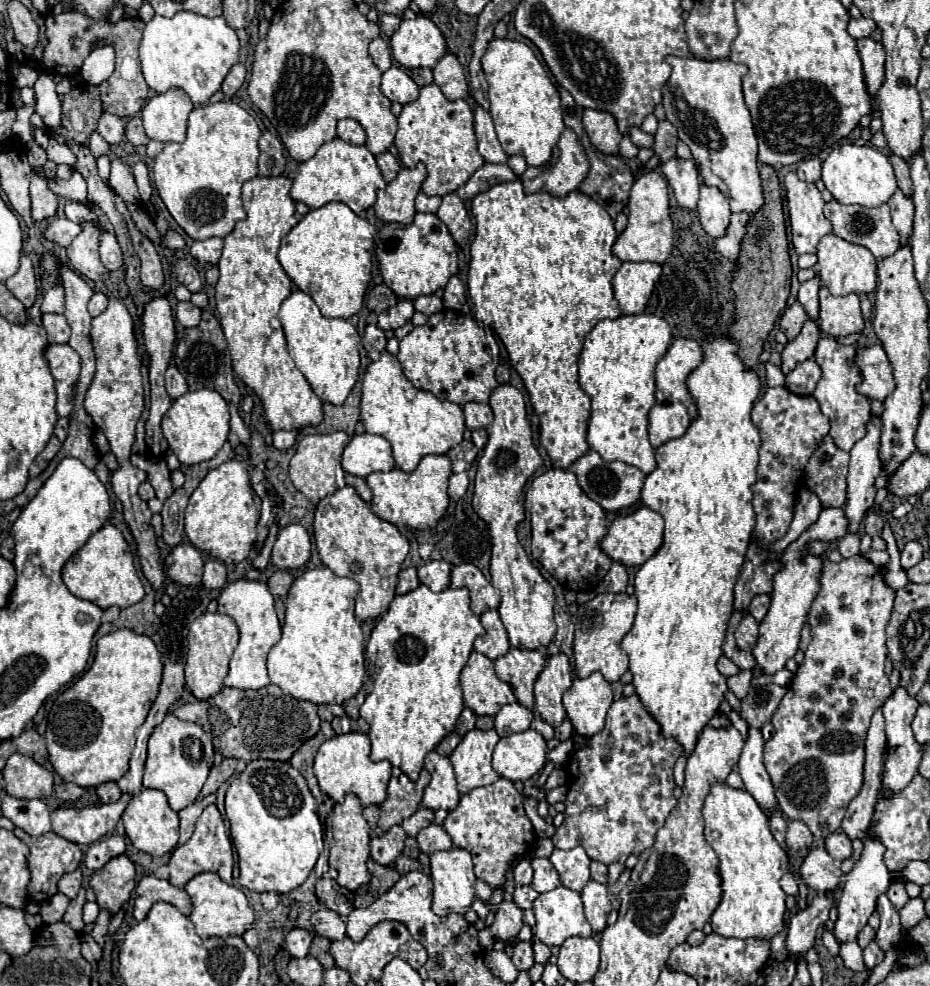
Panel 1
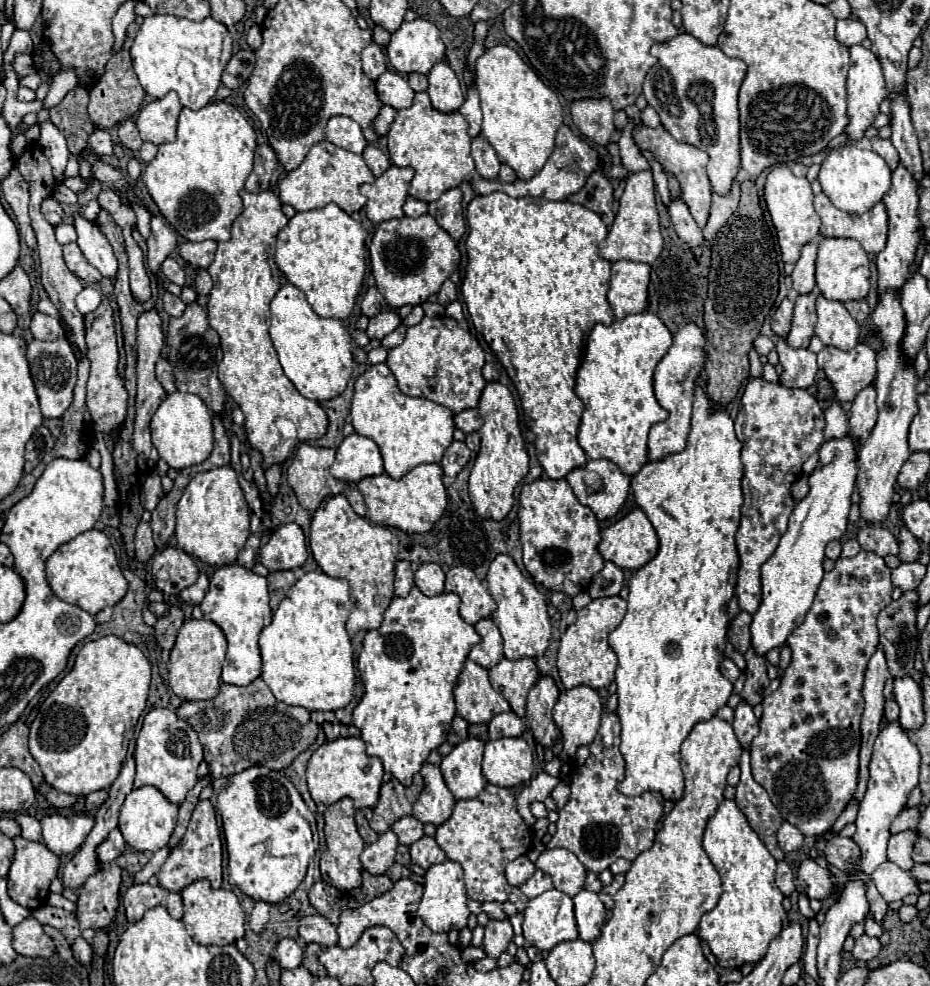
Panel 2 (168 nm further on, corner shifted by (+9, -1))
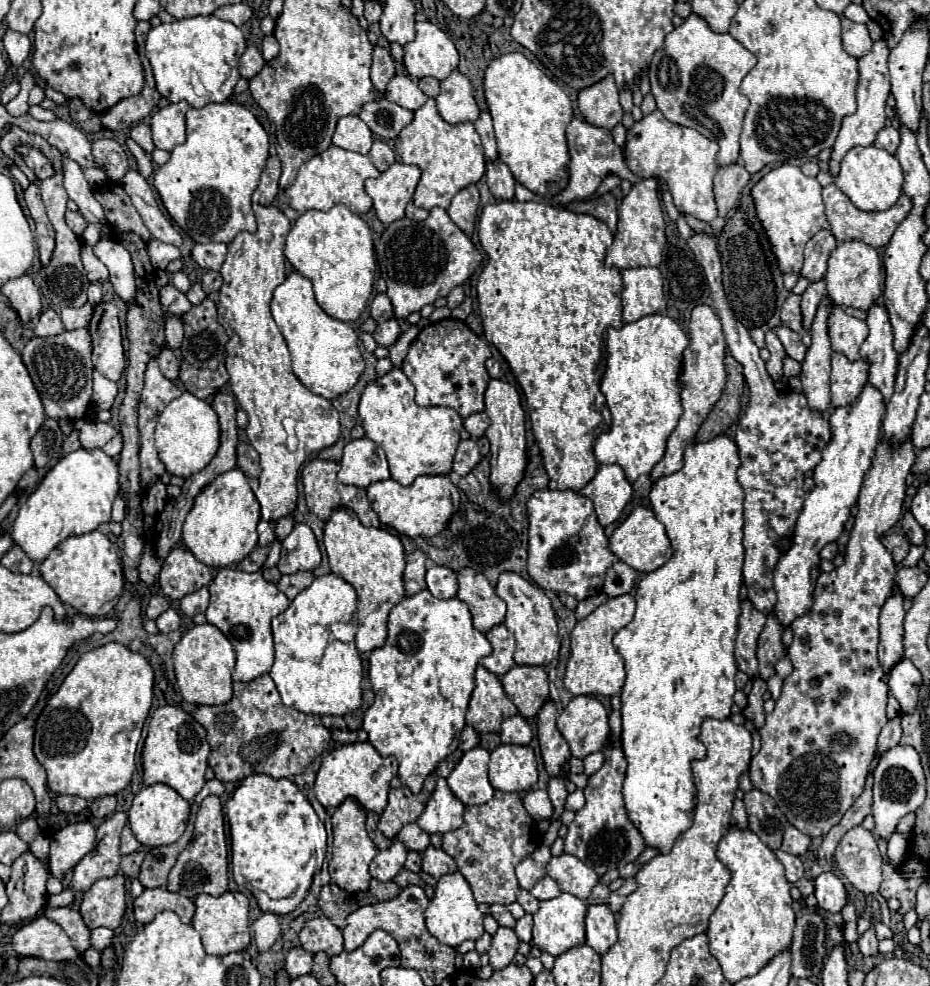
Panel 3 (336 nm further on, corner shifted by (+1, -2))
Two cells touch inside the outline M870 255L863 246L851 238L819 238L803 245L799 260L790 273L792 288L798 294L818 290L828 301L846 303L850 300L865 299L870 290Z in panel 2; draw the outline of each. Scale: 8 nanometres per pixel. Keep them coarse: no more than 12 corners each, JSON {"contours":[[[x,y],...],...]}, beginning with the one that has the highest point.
{"contours":[[[819,238],[816,290],[865,299],[870,255],[851,238]],[[819,240],[803,245],[790,273],[798,294],[816,290]]]}

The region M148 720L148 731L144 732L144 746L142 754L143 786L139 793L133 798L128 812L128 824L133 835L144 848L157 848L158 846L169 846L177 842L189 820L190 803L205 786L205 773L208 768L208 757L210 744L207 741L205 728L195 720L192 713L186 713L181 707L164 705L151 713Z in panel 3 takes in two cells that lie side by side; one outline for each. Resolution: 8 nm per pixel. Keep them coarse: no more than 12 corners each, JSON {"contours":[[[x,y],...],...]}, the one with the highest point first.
{"contours":[[[164,705],[144,732],[143,786],[192,803],[210,744],[192,713]],[[161,783],[141,787],[128,824],[142,847],[181,838],[190,802]]]}

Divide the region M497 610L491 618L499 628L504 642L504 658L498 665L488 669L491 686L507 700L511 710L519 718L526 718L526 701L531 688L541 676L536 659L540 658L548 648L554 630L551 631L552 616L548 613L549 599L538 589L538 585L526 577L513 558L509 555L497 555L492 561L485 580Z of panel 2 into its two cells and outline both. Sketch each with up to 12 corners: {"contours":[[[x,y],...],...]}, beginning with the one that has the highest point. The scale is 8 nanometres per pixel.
{"contours":[[[513,558],[485,580],[504,658],[540,658],[554,630],[549,599]],[[503,658],[488,669],[493,689],[525,719],[541,676],[536,660]]]}

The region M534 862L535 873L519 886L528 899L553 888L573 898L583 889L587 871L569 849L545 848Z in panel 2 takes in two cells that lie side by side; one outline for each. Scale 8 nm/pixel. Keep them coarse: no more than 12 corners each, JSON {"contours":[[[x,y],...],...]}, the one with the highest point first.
{"contours":[[[565,848],[547,849],[535,861],[554,889],[573,898],[587,871]],[[541,869],[519,886],[528,899],[554,885]]]}

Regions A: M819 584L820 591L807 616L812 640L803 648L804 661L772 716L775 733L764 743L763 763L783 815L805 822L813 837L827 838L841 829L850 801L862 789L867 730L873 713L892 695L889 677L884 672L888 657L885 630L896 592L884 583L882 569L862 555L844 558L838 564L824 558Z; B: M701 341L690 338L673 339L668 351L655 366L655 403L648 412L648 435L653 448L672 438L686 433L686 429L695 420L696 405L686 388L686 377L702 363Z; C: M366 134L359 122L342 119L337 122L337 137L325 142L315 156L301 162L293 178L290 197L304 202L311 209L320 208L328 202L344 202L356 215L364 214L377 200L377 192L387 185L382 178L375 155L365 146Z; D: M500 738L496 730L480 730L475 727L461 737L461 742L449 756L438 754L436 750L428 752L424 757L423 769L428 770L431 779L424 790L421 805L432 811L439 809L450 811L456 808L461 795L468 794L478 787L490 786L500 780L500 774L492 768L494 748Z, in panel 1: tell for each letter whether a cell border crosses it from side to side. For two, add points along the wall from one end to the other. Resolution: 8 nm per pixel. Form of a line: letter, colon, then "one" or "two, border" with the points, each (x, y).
A: one
B: one
C: two, border (337, 137), (349, 143), (364, 145)
D: two, border (449, 756), (456, 786), (461, 794)

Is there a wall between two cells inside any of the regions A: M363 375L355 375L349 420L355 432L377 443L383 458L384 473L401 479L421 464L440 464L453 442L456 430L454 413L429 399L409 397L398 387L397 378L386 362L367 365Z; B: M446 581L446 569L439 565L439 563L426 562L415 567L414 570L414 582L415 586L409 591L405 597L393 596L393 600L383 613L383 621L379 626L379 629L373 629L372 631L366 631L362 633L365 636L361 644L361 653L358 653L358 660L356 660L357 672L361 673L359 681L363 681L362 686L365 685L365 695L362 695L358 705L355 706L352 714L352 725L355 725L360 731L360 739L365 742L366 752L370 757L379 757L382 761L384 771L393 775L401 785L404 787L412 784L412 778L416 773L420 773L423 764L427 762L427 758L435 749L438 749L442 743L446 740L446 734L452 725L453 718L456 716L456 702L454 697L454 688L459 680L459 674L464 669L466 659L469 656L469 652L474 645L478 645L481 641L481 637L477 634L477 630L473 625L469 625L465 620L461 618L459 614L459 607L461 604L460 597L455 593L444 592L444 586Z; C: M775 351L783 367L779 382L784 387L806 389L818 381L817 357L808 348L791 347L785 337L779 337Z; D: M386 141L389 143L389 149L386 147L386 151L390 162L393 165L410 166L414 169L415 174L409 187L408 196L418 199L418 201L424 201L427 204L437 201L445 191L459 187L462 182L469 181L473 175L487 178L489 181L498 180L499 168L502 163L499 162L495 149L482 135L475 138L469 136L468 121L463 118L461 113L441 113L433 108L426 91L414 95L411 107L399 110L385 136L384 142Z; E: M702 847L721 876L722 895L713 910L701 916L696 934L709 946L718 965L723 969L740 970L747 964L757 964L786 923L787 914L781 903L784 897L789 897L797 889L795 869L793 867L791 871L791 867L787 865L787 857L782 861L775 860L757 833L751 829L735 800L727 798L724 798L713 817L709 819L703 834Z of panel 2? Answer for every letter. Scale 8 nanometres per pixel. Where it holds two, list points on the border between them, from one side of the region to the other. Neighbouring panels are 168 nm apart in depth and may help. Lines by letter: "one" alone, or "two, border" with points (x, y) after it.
A: one
B: two, border (415, 586), (428, 596), (444, 592)
C: one
D: two, border (472, 138), (470, 142), (470, 155), (475, 165), (475, 174)
E: two, border (776, 861), (775, 883), (785, 896)

